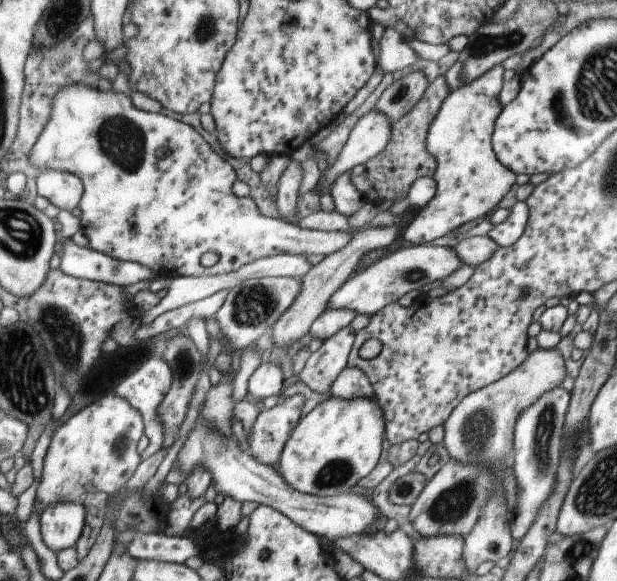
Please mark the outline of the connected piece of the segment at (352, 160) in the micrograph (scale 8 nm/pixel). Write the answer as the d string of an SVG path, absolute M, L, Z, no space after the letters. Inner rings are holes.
M372 108L360 116L350 130L344 149L339 153L331 169L326 169L323 188L316 190L320 195L330 193L332 182L344 172L352 171L354 166L362 165L378 155L388 145L392 137L391 121L388 116Z

